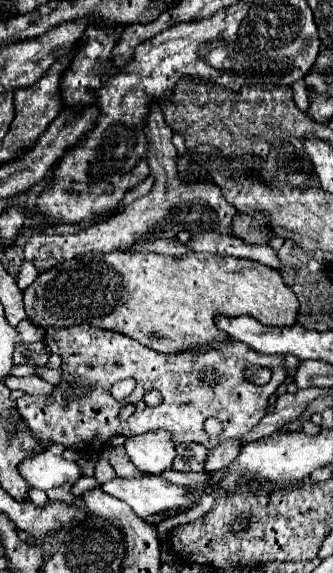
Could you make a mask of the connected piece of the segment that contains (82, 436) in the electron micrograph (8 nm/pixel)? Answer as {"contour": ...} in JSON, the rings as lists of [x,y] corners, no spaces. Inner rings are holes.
{"contour":[[[89,324],[87,326],[71,326],[71,328],[47,328],[45,342],[49,344],[53,354],[61,356],[63,380],[61,380],[61,384],[55,386],[51,396],[31,396],[31,394],[21,396],[17,400],[17,408],[19,408],[19,414],[23,416],[23,420],[29,424],[29,428],[35,430],[35,436],[53,440],[55,444],[63,444],[65,448],[73,448],[81,454],[97,454],[111,436],[117,436],[117,434],[137,436],[137,434],[143,434],[147,430],[157,430],[157,428],[165,428],[165,430],[173,432],[175,444],[197,442],[197,444],[203,444],[205,448],[213,448],[221,440],[243,436],[245,432],[249,432],[265,416],[271,394],[285,382],[285,376],[287,376],[283,356],[263,356],[263,354],[247,348],[247,344],[243,344],[243,342],[217,342],[199,354],[187,352],[187,354],[163,356],[159,352],[151,352],[147,346],[139,344],[137,340],[131,340],[131,338],[111,332],[111,330],[99,330]],[[251,364],[269,368],[273,372],[271,382],[267,382],[263,386],[255,386],[251,382],[247,382],[243,376],[245,374],[243,370]],[[125,378],[133,378],[137,382],[137,386],[131,394],[131,404],[137,404],[137,410],[133,412],[133,416],[129,420],[119,422],[117,416],[119,416],[119,408],[123,404],[117,404],[117,400],[111,396],[109,390],[115,382],[125,380]],[[149,390],[159,390],[163,394],[163,402],[155,408],[151,408],[143,402],[143,396]],[[205,418],[221,420],[223,432],[217,438],[207,436],[207,432],[203,428]]]}

